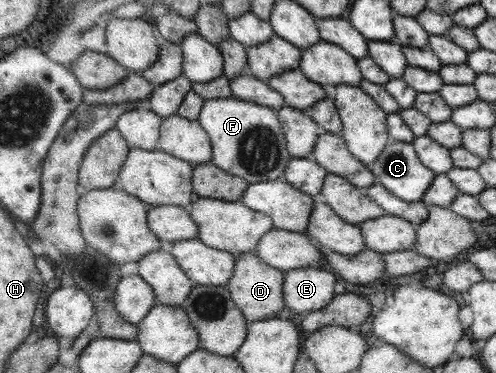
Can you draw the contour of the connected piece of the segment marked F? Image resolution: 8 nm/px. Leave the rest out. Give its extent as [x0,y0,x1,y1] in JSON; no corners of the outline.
[197,95,292,184]

